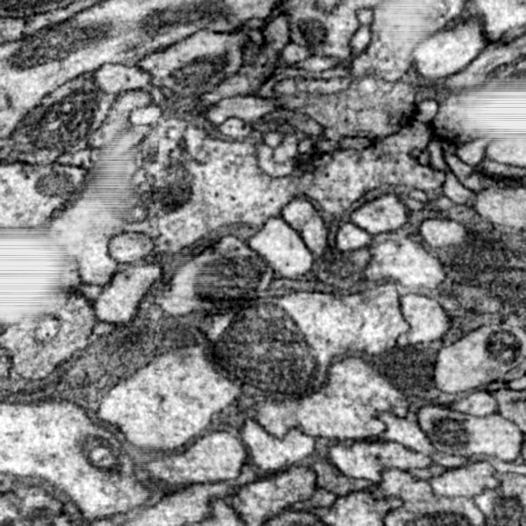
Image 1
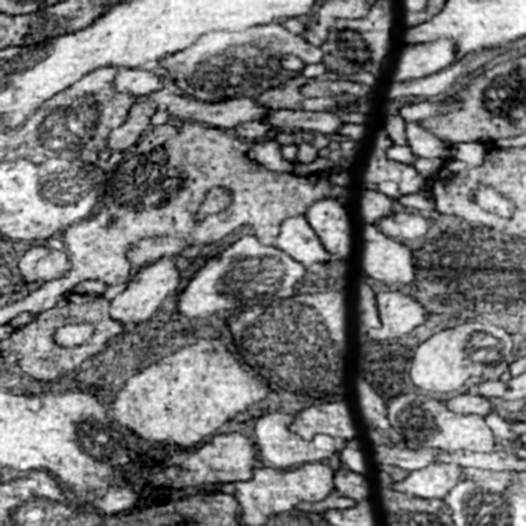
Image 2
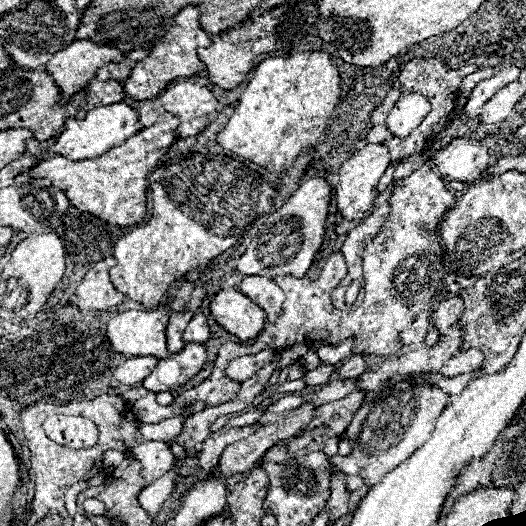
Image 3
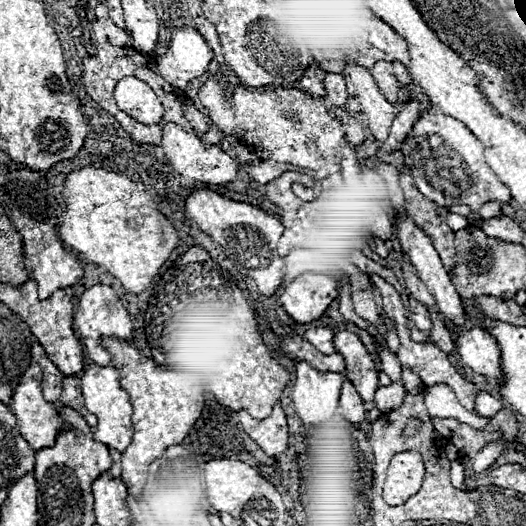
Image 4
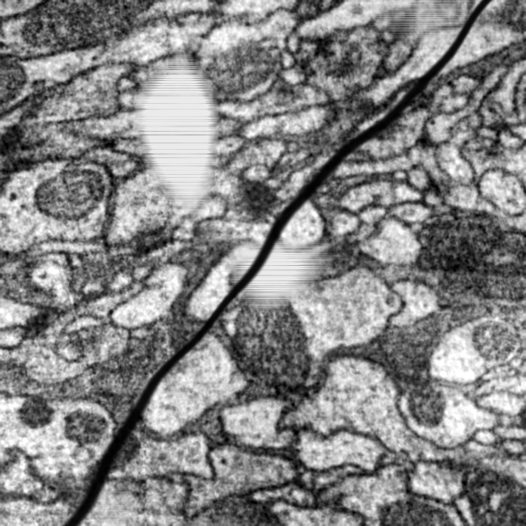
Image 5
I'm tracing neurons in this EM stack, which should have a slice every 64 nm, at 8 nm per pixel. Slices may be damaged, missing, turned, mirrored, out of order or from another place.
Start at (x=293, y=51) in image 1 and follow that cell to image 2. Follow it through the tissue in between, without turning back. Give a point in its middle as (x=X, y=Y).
(x=225, y=63)

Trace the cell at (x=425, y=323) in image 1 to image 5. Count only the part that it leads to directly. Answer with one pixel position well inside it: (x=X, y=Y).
(x=420, y=301)

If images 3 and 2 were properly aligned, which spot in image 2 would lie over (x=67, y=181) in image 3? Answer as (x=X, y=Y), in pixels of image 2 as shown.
(x=376, y=422)

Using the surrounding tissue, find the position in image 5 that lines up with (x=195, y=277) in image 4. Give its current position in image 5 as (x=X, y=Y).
(x=247, y=325)

